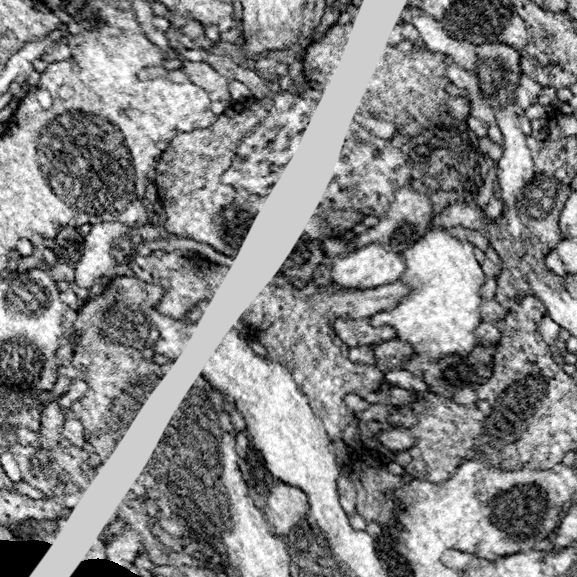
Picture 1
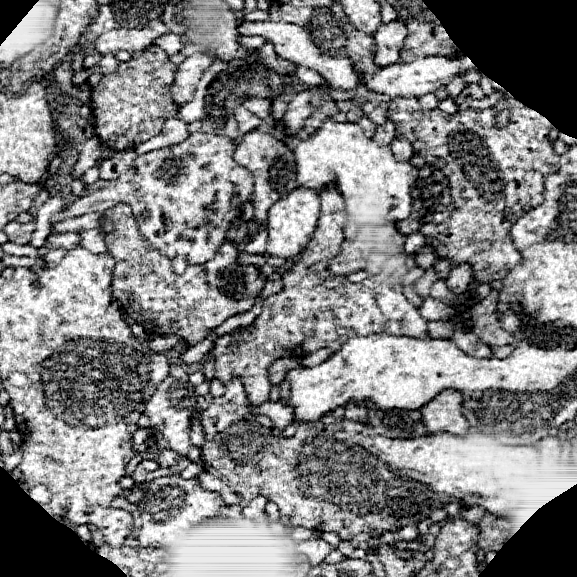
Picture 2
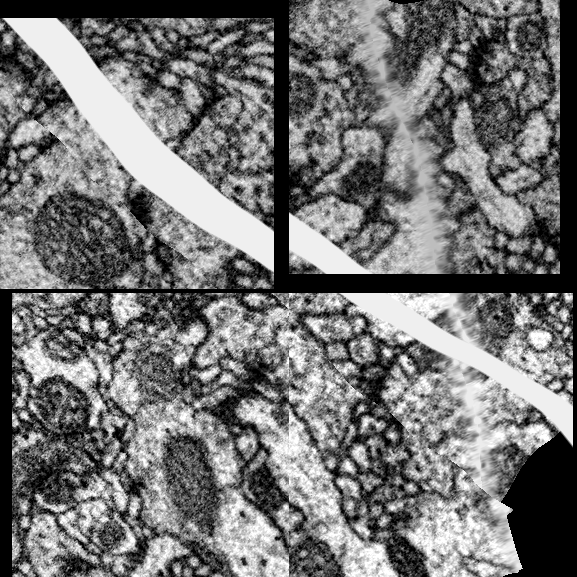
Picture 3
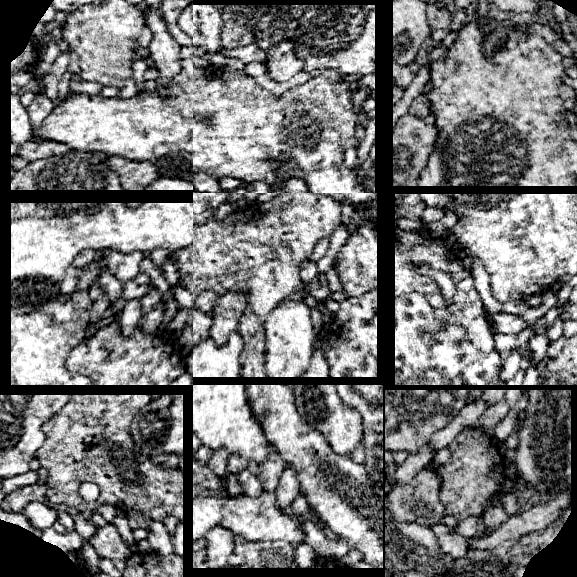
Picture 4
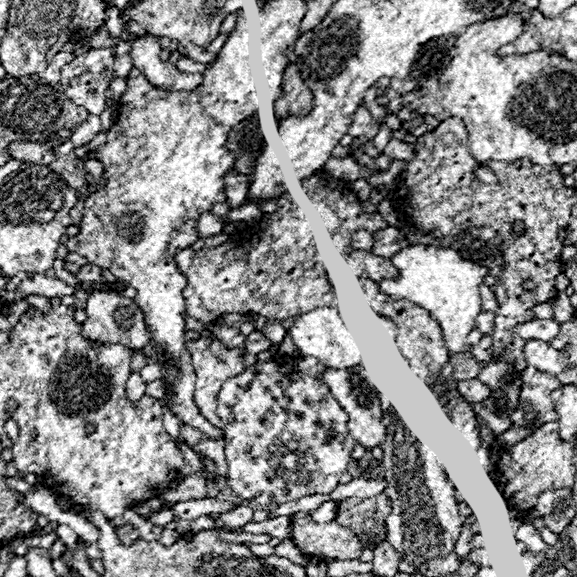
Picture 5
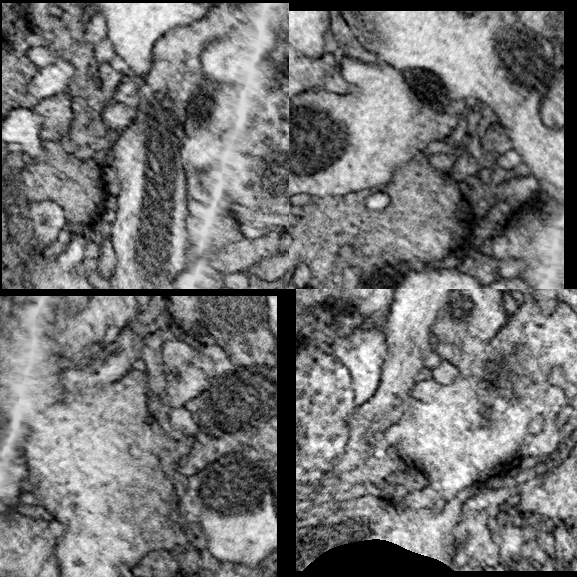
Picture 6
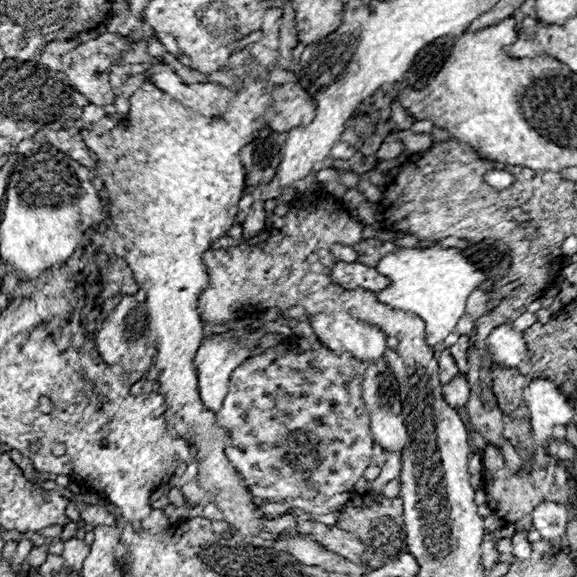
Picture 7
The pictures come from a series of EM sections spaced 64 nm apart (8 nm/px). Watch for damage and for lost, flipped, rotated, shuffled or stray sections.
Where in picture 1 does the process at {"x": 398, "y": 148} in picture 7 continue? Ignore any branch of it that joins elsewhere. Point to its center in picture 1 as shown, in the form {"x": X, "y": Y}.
{"x": 400, "y": 438}

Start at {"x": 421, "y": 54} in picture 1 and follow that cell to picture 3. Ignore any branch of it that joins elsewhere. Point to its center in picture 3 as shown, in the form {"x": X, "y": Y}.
{"x": 327, "y": 18}

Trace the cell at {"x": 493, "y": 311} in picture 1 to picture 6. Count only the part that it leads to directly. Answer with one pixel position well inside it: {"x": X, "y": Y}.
{"x": 105, "y": 52}

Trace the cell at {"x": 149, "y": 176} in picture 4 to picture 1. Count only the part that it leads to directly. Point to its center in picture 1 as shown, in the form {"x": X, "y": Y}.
{"x": 284, "y": 508}

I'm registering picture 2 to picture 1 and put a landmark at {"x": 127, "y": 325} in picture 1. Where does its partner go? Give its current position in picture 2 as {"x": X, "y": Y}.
{"x": 245, "y": 437}

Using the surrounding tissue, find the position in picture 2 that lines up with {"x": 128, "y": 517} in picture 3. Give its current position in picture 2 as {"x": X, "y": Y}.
{"x": 339, "y": 553}

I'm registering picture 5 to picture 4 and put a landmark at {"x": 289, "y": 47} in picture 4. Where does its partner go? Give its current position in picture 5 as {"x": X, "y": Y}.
{"x": 62, "y": 169}

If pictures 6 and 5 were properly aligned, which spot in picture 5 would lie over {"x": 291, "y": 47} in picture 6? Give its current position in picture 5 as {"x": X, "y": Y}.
{"x": 576, "y": 12}

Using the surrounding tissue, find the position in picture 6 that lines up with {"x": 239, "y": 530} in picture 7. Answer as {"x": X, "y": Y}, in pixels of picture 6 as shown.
{"x": 330, "y": 509}

